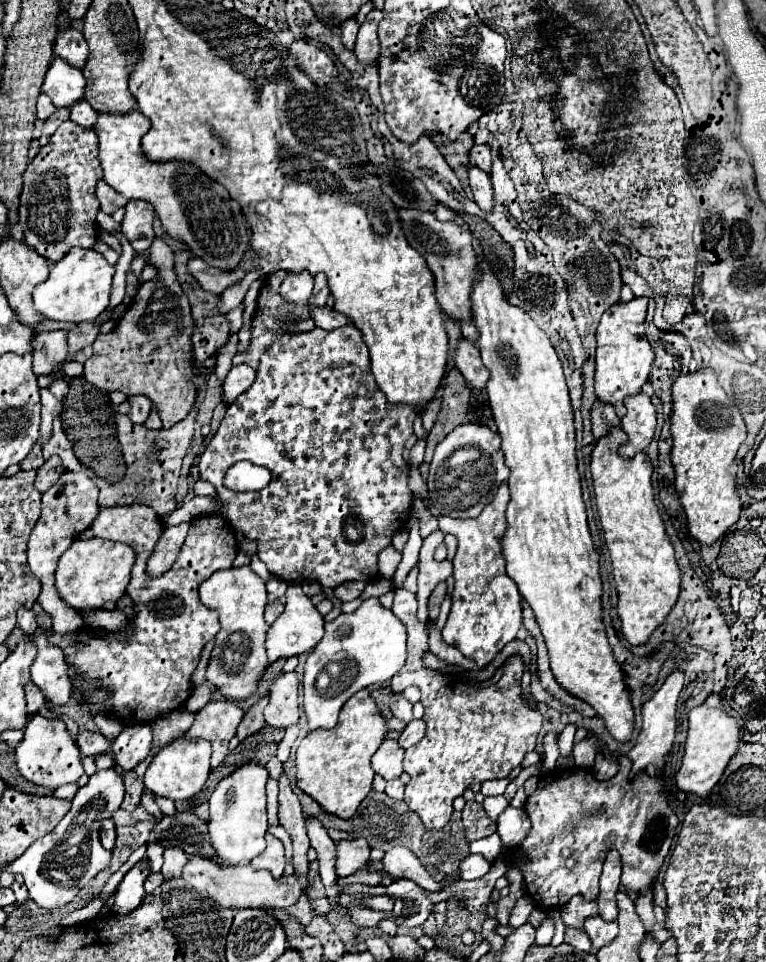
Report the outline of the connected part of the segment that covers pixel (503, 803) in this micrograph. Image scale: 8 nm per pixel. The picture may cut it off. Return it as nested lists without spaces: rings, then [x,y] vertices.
[[[499,795],[499,797],[485,797],[485,801],[483,801],[483,807],[485,807],[487,815],[491,815],[493,821],[499,817],[499,813],[501,813],[507,805],[509,805],[509,803],[507,803],[507,799],[505,799],[503,795]]]

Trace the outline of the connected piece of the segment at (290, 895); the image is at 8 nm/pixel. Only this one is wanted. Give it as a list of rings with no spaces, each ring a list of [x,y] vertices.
[[[191,857],[183,867],[185,881],[189,881],[197,891],[207,891],[213,899],[217,899],[223,907],[245,909],[245,907],[289,907],[299,901],[303,895],[303,887],[295,875],[275,879],[269,871],[253,871],[247,867],[219,867],[211,859]]]

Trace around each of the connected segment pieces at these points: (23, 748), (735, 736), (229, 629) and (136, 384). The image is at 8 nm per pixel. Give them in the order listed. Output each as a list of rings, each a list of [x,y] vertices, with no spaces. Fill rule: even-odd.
[[[33,715],[33,719],[25,727],[25,739],[15,749],[15,759],[21,775],[35,783],[49,789],[57,789],[67,783],[75,783],[85,771],[81,765],[81,751],[77,743],[65,729],[65,723],[59,719],[45,719],[41,715]]]
[[[705,703],[691,709],[689,711],[689,735],[687,735],[687,743],[685,743],[683,765],[677,773],[677,787],[687,793],[695,793],[699,797],[707,797],[709,791],[721,779],[731,757],[737,753],[741,739],[743,739],[741,725],[737,723],[737,719],[727,715],[725,709],[721,709],[721,707],[711,709]]]
[[[249,565],[229,567],[213,573],[199,587],[201,603],[219,613],[221,631],[215,639],[215,649],[209,659],[207,681],[219,685],[219,691],[227,699],[247,699],[255,693],[259,685],[259,677],[267,667],[265,655],[265,637],[269,625],[263,619],[267,605],[267,589],[265,581],[251,571]]]
[[[155,239],[151,245],[151,263],[155,267],[159,267],[159,275],[153,281],[145,281],[141,285],[141,289],[135,295],[133,305],[127,309],[127,313],[123,315],[123,319],[119,321],[119,325],[115,327],[115,331],[107,333],[107,335],[99,335],[99,339],[95,339],[93,343],[93,357],[89,357],[85,361],[85,377],[89,383],[93,383],[95,387],[99,387],[101,391],[121,391],[127,397],[131,395],[145,395],[151,399],[153,407],[157,409],[163,427],[169,429],[175,423],[183,421],[197,397],[197,385],[195,385],[195,373],[193,373],[193,365],[191,365],[191,357],[193,357],[193,347],[191,347],[191,331],[193,331],[193,319],[191,319],[191,309],[189,309],[189,301],[185,297],[185,293],[179,287],[179,281],[175,277],[173,271],[173,253],[167,247],[167,243],[163,239]]]

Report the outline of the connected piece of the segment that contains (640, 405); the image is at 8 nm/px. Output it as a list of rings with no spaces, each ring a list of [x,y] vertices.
[[[645,393],[627,397],[625,407],[627,415],[621,419],[621,423],[629,441],[619,449],[619,455],[633,457],[635,453],[645,451],[649,447],[657,427],[657,411]]]

